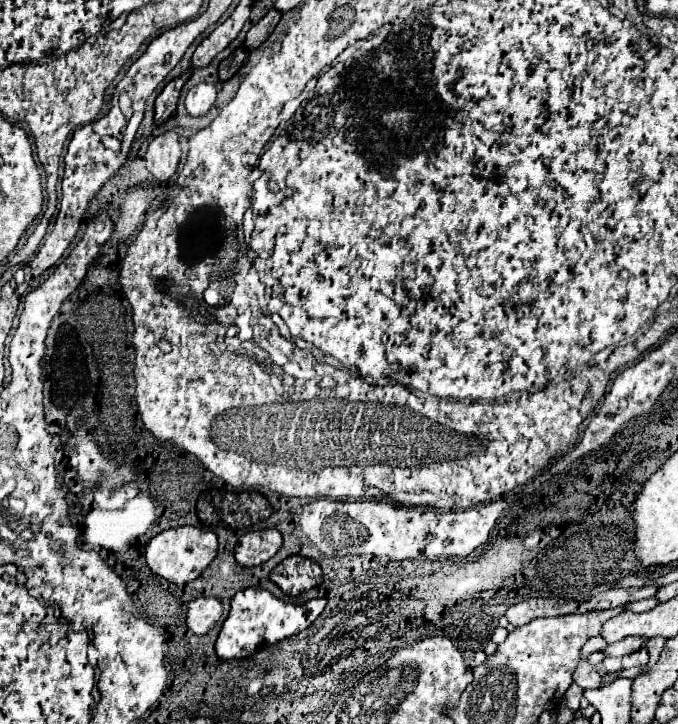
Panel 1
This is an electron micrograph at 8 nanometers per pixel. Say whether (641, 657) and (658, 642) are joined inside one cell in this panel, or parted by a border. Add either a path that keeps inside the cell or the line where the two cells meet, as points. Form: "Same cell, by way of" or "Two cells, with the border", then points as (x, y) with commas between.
Two cells, with the border (644, 646), (647, 647), (647, 651), (649, 652), (649, 662), (646, 666)

